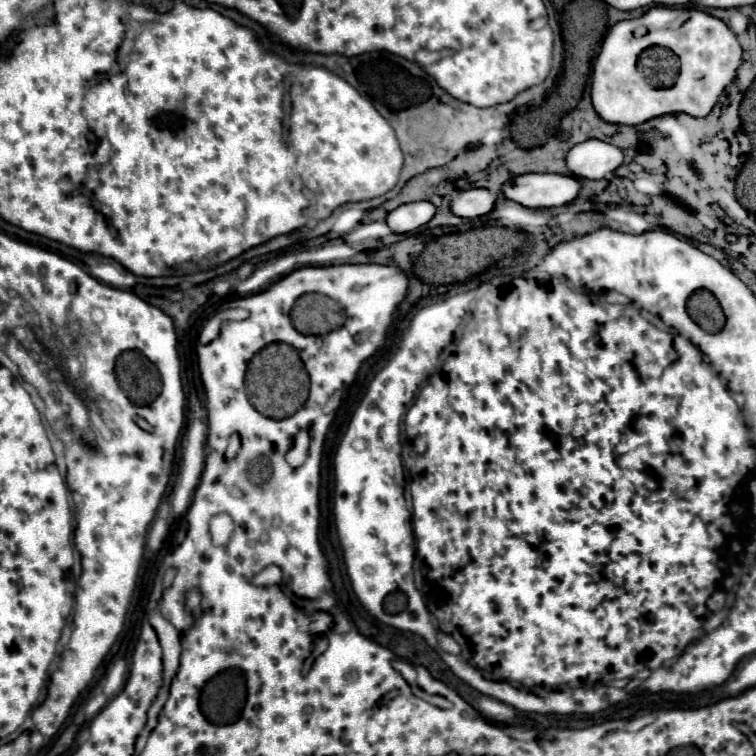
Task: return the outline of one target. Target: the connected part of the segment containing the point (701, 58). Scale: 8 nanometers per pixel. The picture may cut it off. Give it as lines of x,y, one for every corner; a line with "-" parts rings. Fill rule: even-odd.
653,6
644,16
622,20
610,28
594,60
590,100
596,114
610,124
636,126
650,118
678,112
702,118
710,114
724,88
734,80
740,62
742,48
736,34
707,10
-
640,74
652,88
644,86

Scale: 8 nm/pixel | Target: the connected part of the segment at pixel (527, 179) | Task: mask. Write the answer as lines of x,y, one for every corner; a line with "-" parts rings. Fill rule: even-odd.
522,174
502,186
502,194
526,208
542,210
572,202
580,192
580,182
562,174

